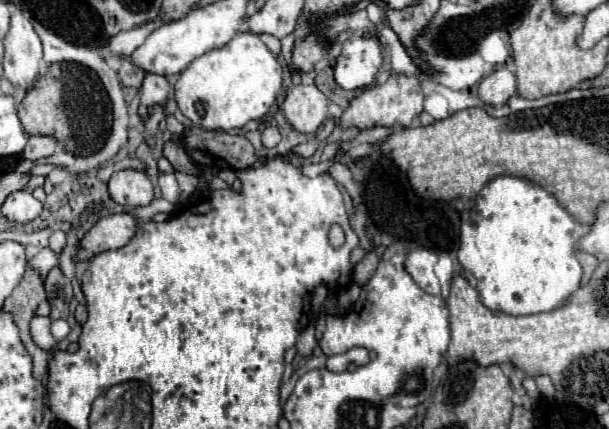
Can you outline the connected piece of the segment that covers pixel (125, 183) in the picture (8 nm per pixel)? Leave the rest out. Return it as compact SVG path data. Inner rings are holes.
M140 169L116 171L108 181L108 195L124 207L148 205L154 199L154 189L148 175Z

